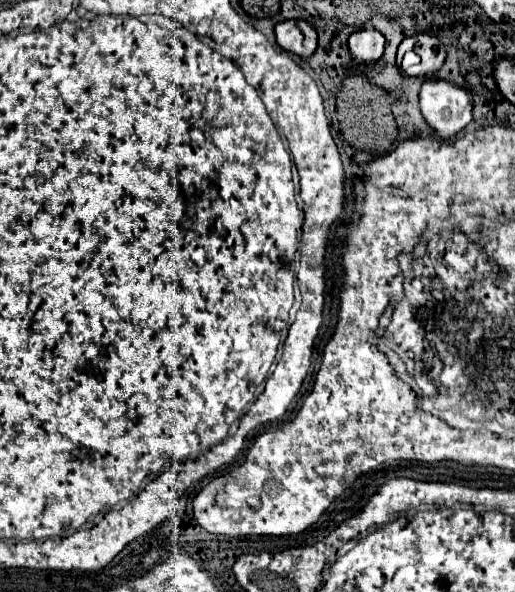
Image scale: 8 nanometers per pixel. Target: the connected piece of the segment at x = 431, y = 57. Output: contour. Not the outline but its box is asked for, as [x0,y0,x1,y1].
[397,33,445,75]

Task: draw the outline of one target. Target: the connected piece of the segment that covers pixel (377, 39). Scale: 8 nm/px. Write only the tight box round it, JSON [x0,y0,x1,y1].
[349,29,385,63]

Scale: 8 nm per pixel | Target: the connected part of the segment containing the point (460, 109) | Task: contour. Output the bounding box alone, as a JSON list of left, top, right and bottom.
[421,79,473,139]

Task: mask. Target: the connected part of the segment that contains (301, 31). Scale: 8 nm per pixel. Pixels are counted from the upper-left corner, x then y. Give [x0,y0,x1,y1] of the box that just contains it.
[275,19,317,59]

